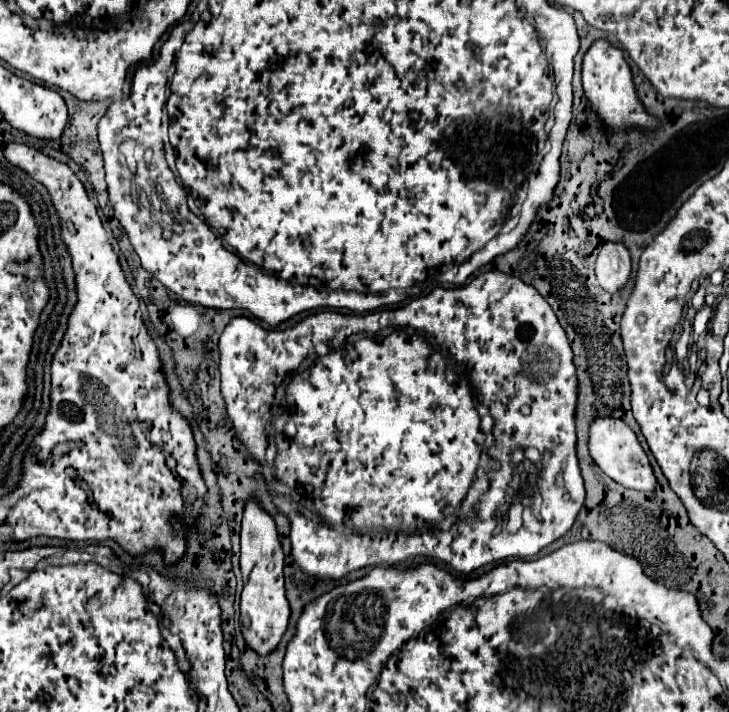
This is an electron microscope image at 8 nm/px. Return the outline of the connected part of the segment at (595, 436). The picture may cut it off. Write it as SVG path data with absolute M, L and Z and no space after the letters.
M596 418L590 424L590 438L588 438L588 450L592 460L598 464L598 468L608 474L612 480L616 480L618 484L626 486L626 488L634 488L634 490L654 490L656 488L656 478L654 472L650 468L650 462L636 438L636 434L632 432L632 428L620 420L620 418Z

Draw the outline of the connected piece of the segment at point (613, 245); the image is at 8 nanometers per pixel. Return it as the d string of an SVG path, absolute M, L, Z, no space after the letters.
M604 242L596 264L596 278L608 292L618 292L630 278L630 254L620 242Z

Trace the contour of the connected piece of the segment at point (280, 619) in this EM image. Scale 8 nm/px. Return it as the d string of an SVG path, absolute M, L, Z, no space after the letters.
M248 498L242 518L242 578L244 590L240 598L240 624L246 644L260 656L268 656L286 632L290 606L284 596L284 552L278 540L276 524L272 516L262 508L256 498Z

